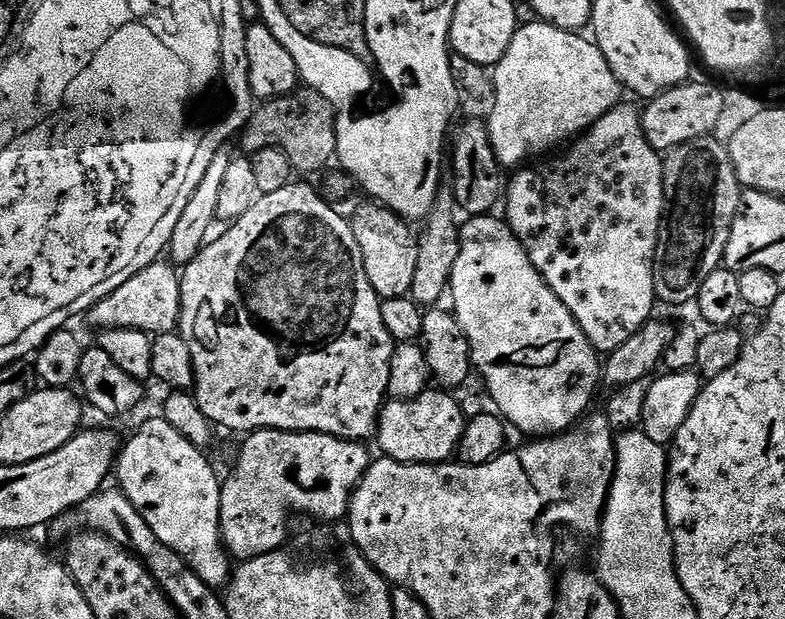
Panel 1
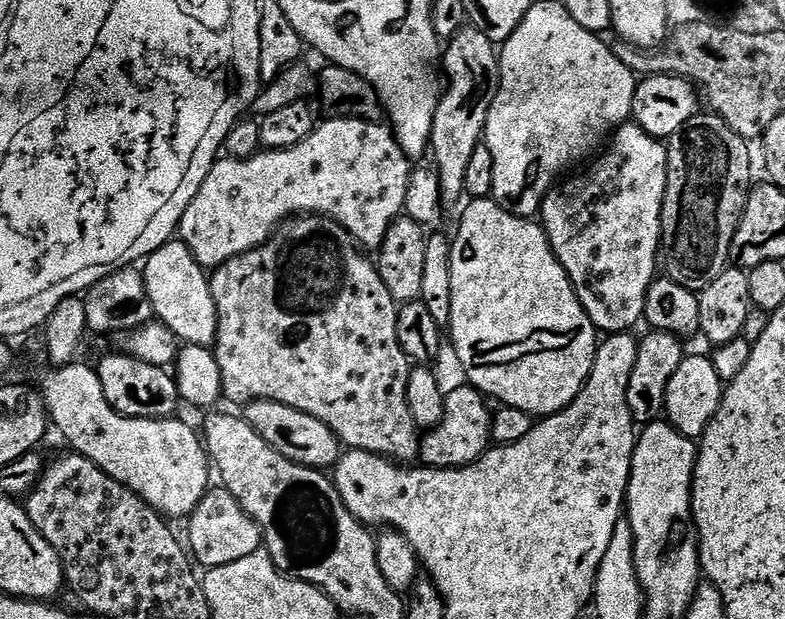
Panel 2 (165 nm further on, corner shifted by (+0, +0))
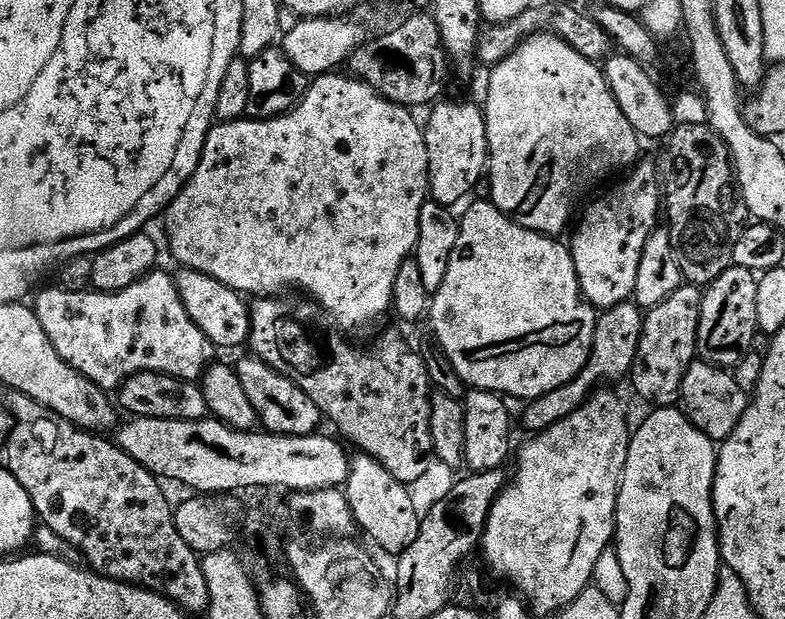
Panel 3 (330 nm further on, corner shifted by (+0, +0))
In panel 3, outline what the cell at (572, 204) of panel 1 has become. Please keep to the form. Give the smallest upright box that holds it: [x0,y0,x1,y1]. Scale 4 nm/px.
[570,158,662,310]

